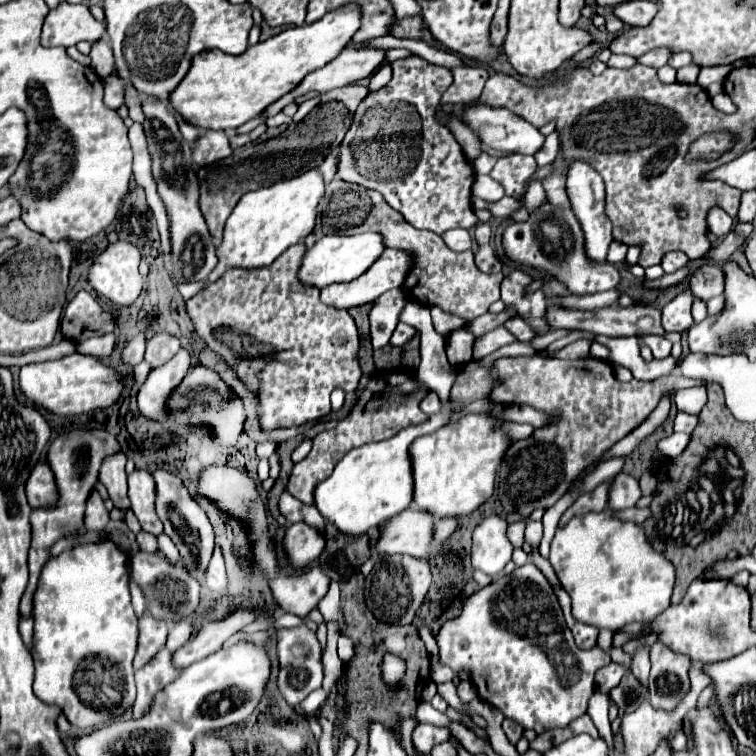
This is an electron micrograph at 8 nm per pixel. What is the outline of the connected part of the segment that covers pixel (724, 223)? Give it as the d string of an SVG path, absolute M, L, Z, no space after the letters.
M715 206L707 214L707 226L709 226L709 232L713 232L715 236L725 236L733 226L733 218Z

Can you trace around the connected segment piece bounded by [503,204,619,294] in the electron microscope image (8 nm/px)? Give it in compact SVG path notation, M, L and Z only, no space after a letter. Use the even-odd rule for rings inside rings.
M551 204L529 214L527 222L513 222L503 234L505 254L525 266L551 272L573 294L593 294L611 290L619 284L619 268L609 262L591 262L583 252L583 232L573 210L561 210Z

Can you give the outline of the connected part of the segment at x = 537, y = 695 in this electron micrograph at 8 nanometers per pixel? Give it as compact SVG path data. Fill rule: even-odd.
M531 562L473 592L463 602L461 614L447 620L439 628L435 640L439 646L441 664L449 666L455 674L465 672L475 684L483 702L501 710L505 718L515 720L523 728L533 728L535 732L563 728L571 720L585 714L587 702L595 692L595 672L611 664L609 654L599 646L591 650L579 650L575 646L553 586Z

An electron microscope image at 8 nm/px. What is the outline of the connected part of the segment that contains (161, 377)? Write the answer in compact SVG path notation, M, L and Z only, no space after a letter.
M179 350L167 364L153 368L137 392L139 412L151 420L167 420L167 394L185 378L191 366L187 350Z

